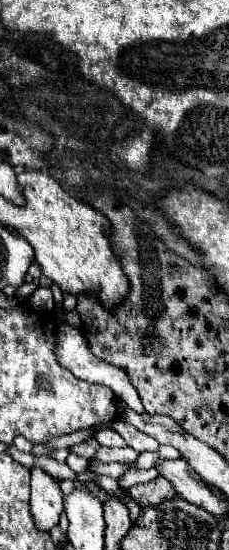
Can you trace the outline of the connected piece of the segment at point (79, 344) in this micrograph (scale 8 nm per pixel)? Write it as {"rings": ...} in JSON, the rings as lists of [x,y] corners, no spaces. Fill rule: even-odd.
{"rings":[[[63,324],[63,326],[59,326],[57,338],[59,338],[59,340],[57,340],[55,352],[57,352],[59,362],[61,362],[67,370],[71,370],[77,378],[87,380],[87,382],[91,382],[91,384],[109,386],[109,388],[115,392],[115,396],[117,396],[127,408],[135,410],[137,414],[143,414],[143,412],[145,412],[145,408],[143,408],[143,404],[141,404],[141,400],[139,400],[139,396],[137,396],[135,386],[131,384],[131,380],[127,380],[127,372],[123,372],[121,368],[115,368],[113,364],[103,364],[103,360],[99,360],[99,358],[87,348],[87,342],[83,340],[83,332],[81,332],[81,330],[75,330],[73,326]]]}

